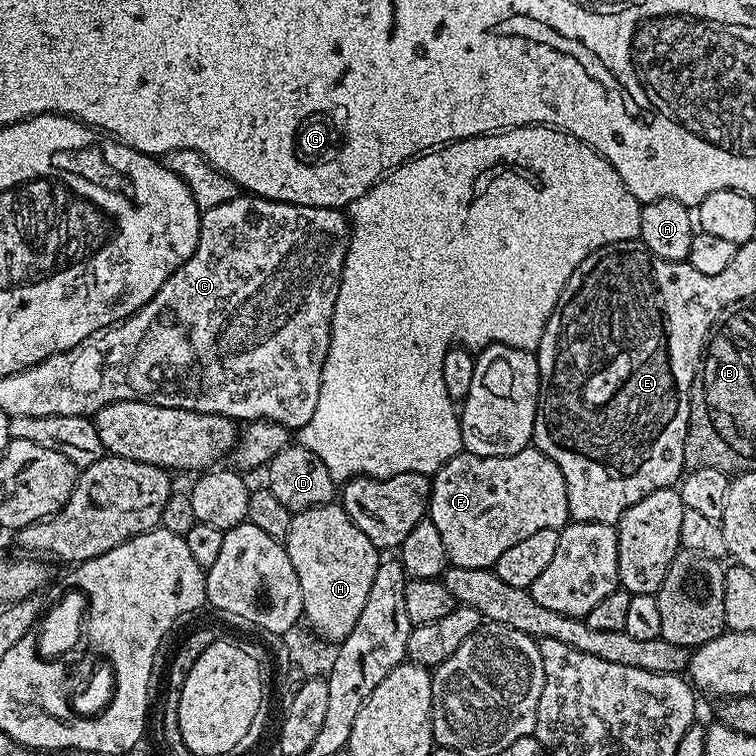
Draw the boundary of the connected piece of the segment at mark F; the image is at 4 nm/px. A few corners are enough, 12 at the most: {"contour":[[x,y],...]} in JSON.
{"contour":[[535,446],[462,450],[431,481],[449,561],[492,568],[570,520]]}

